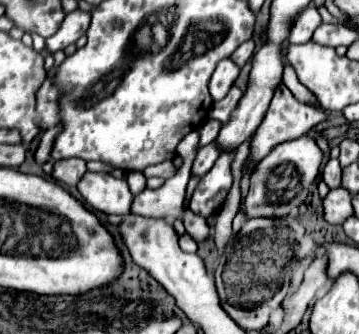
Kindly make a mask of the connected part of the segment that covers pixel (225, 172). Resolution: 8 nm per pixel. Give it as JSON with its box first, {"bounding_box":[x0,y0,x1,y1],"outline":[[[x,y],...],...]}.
{"bounding_box":[189,154,233,218],"outline":[[[221,154],[217,158],[215,166],[199,180],[195,192],[189,200],[189,208],[195,214],[207,218],[225,200],[225,196],[231,188],[231,162],[233,162],[233,154]]]}

